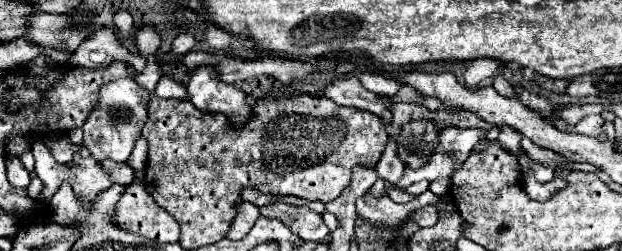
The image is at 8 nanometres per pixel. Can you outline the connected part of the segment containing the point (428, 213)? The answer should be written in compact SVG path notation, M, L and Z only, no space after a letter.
M425 206L425 208L417 208L415 214L411 216L411 220L419 226L435 226L437 224L437 212L433 206Z

